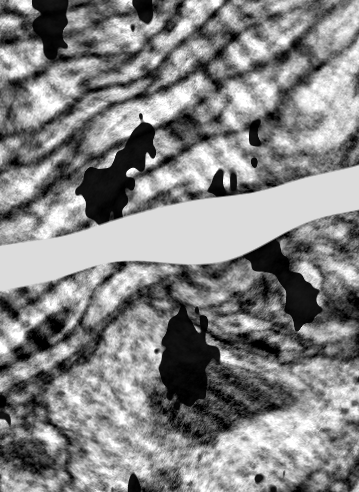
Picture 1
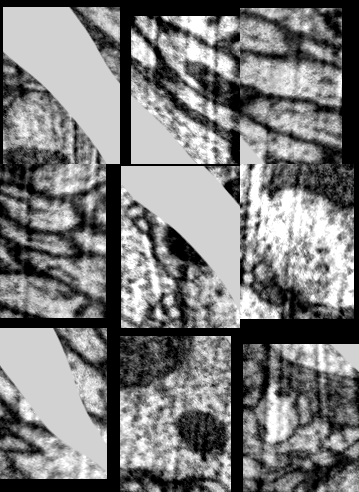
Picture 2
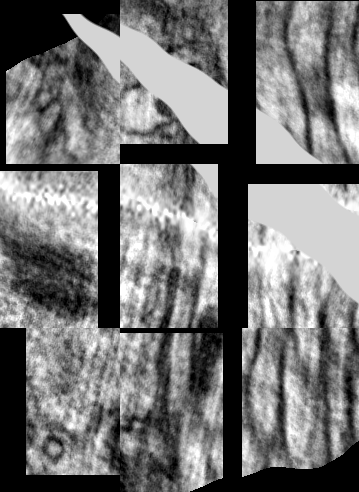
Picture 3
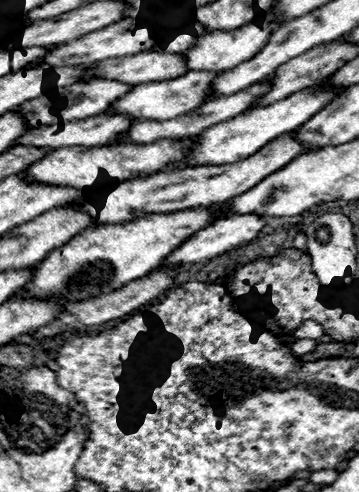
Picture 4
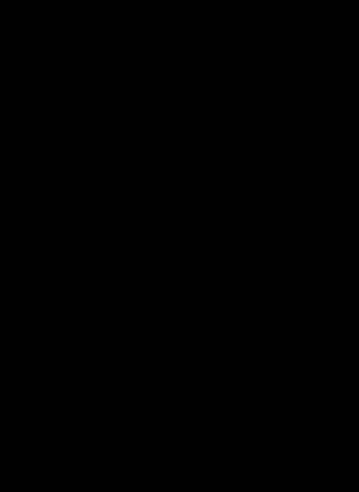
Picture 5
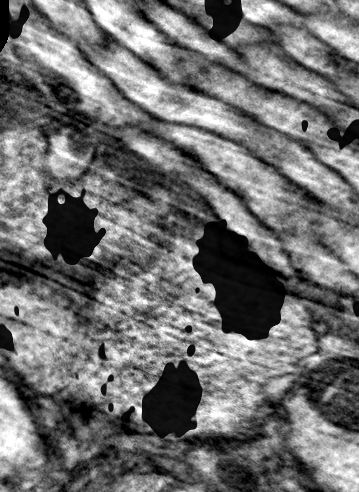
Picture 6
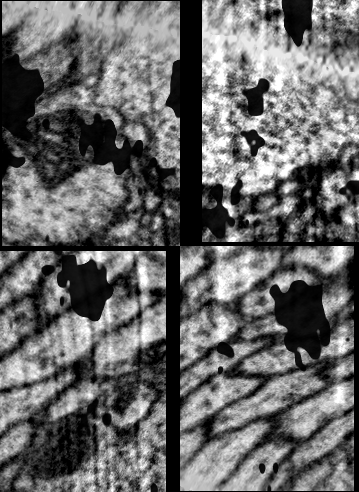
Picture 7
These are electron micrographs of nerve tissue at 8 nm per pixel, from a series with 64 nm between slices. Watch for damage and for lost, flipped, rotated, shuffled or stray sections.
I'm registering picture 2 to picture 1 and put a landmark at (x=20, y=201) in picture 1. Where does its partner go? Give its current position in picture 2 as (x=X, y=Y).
(x=94, y=292)

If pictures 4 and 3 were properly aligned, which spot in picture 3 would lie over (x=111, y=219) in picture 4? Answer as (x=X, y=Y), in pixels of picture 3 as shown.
(x=266, y=314)

